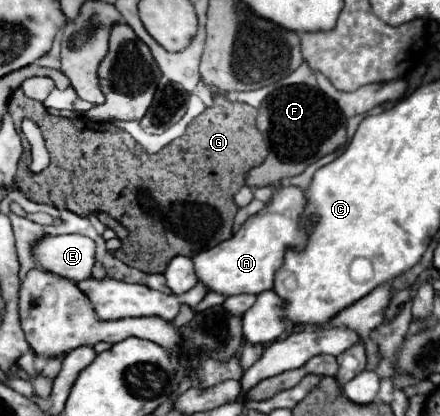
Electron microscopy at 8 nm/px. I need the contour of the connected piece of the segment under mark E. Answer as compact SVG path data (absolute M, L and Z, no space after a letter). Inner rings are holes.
M85 235L47 237L35 247L35 255L47 271L71 281L83 281L91 277L95 265L95 241Z

